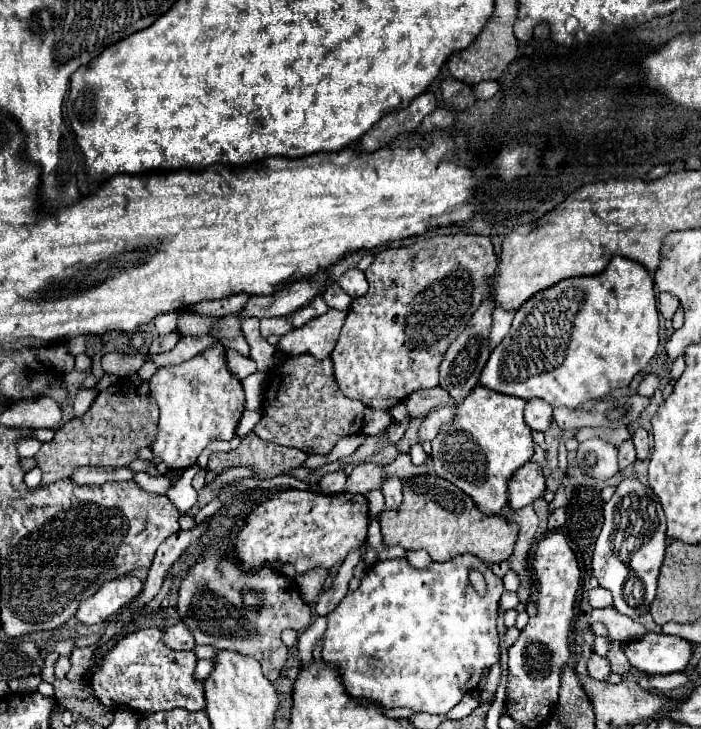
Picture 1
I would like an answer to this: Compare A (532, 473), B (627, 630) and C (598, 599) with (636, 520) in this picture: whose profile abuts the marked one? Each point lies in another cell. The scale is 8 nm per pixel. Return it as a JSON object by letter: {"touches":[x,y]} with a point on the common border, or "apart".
{"A":"apart","B":{"touches":[622,613]},"C":{"touches":[609,591]}}

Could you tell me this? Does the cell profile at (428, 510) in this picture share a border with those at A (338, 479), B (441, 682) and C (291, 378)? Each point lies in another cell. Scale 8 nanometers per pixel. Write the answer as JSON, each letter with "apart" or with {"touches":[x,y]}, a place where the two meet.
{"A":"apart","B":{"touches":[464,553]},"C":"apart"}

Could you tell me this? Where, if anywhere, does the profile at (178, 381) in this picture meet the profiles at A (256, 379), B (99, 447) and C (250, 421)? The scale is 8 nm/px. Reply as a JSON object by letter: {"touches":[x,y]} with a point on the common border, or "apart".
{"A":{"touches":[244,394]},"B":{"touches":[157,420]},"C":{"touches":[239,422]}}

